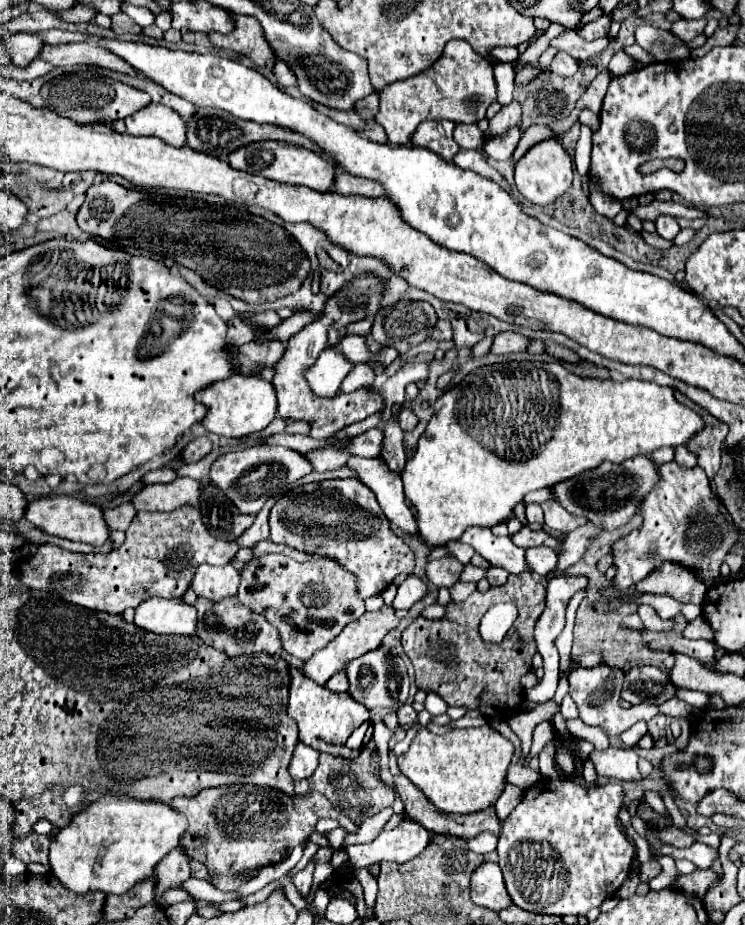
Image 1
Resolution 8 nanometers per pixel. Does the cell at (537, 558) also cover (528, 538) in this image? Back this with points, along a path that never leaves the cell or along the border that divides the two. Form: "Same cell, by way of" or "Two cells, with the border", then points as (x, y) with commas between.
Two cells, with the border (525, 549), (533, 547), (548, 547), (552, 548), (552, 550), (555, 550), (559, 554)

